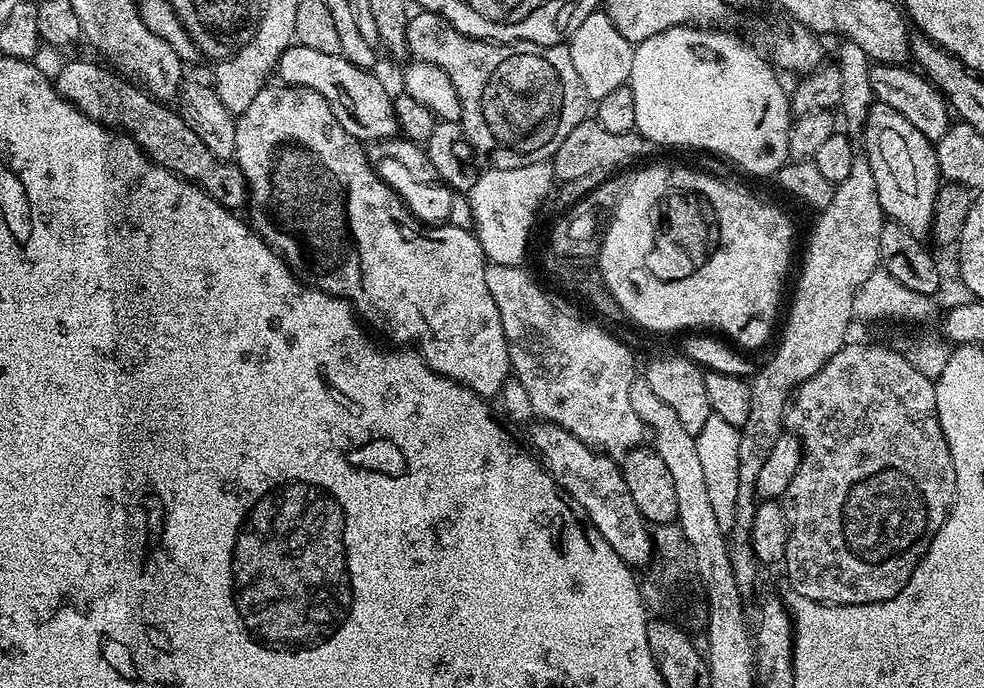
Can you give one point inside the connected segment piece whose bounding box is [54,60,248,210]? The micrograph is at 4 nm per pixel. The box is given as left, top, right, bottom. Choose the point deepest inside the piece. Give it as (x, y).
(160, 132)

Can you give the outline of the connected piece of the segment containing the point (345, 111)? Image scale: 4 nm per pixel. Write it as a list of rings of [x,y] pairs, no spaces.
[[[293,44],[278,60],[276,74],[279,81],[289,86],[307,87],[327,100],[336,120],[348,134],[361,142],[381,142],[397,137],[399,128],[394,114],[393,95],[371,69],[354,65],[347,58]]]

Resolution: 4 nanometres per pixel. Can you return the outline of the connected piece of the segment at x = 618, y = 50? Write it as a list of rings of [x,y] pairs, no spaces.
[[[603,10],[592,12],[586,22],[572,32],[566,46],[570,50],[570,58],[574,58],[574,70],[578,70],[578,78],[582,78],[589,101],[606,98],[606,94],[631,81],[636,49],[622,38],[622,34],[618,34],[614,22],[610,22]]]

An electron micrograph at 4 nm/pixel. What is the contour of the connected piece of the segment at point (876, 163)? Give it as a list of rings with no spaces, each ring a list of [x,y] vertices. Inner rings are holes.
[[[879,102],[873,103],[869,110],[862,142],[862,155],[869,160],[871,173],[874,174],[875,185],[878,188],[878,200],[881,202],[881,210],[885,217],[910,230],[910,234],[921,238],[927,237],[932,230],[934,202],[942,183],[935,143],[928,140],[926,134],[922,134],[922,130],[914,130],[914,126],[910,126],[910,122],[906,122],[906,118],[898,114],[898,110],[890,110],[890,106]]]

